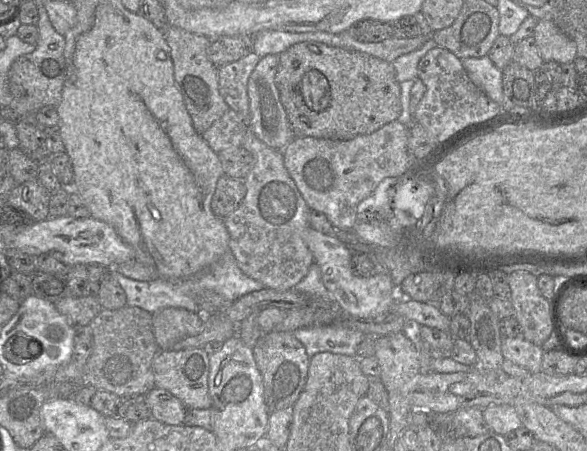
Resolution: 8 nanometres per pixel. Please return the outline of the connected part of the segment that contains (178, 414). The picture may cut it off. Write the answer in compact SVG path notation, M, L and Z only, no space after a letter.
M155 387L145 397L153 419L168 425L183 425L187 408L169 391Z

